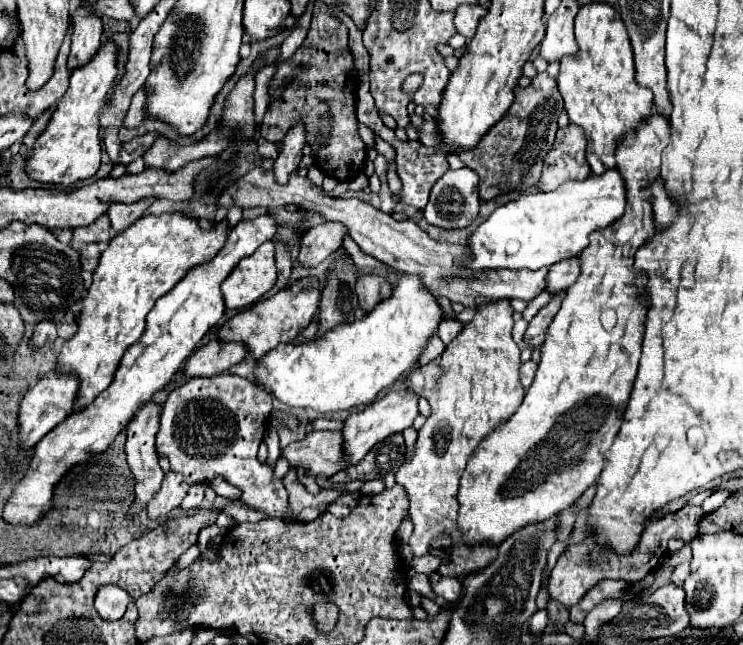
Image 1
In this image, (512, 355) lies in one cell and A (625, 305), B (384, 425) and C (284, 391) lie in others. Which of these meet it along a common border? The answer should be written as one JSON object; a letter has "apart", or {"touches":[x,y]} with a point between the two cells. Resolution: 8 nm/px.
{"A":{"touches":[467,463]},"B":{"touches":[412,390]},"C":{"touches":[411,369]}}

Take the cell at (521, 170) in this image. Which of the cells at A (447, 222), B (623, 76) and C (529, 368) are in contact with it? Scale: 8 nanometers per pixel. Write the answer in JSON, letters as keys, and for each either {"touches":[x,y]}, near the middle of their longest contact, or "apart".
{"A":{"touches":[478,182]},"B":{"touches":[560,95]},"C":"apart"}

